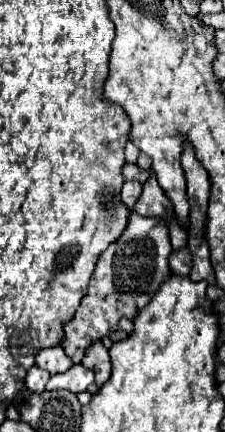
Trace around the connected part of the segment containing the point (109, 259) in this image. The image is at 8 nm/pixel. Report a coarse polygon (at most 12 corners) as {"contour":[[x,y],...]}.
{"contour":[[131,213],[61,345],[81,363],[171,275],[165,221]]}

